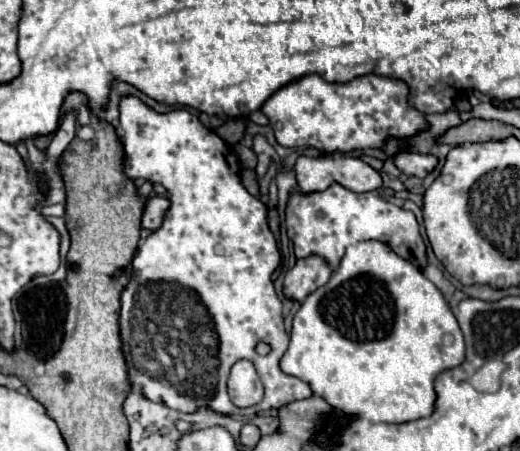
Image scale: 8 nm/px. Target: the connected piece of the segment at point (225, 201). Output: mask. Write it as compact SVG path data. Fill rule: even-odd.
M129 94L129 96L121 96L119 100L119 122L121 122L121 136L123 136L123 144L125 144L125 174L129 178L145 178L149 182L159 182L167 188L167 192L171 194L171 208L167 210L165 214L165 220L163 220L163 226L159 230L155 230L137 250L135 258L133 258L133 280L131 284L127 286L127 290L123 292L121 296L121 318L119 318L119 324L121 324L121 340L123 340L123 352L125 352L125 360L127 360L127 366L129 366L129 380L131 384L139 384L145 392L147 398L151 398L153 402L163 402L167 404L169 408L175 408L175 410L181 410L181 412L195 412L197 408L205 406L205 408L211 408L219 414L243 414L243 416L253 416L261 410L271 410L271 408L283 408L285 404L291 404L295 400L303 400L303 398L309 398L311 396L311 388L295 378L295 376L287 376L281 372L279 368L279 360L281 356L285 354L287 346L289 346L289 336L285 334L285 326L283 326L283 316L281 316L281 300L275 292L275 286L273 286L273 280L271 280L271 274L275 272L275 268L279 266L281 262L281 254L279 254L279 248L277 248L277 242L275 242L275 236L273 232L269 230L267 226L267 206L257 200L255 196L251 196L243 184L241 184L241 178L239 178L239 160L235 158L235 154L231 152L231 148L215 134L211 132L209 128L205 128L197 116L189 114L185 108L179 108L179 110L171 110L171 112L165 112L165 114L159 114L155 112L151 106L147 106L145 102L141 102L137 96ZM257 342L267 342L271 344L271 352L261 358L257 352L255 352L255 344ZM237 360L249 360L255 364L255 370L265 386L265 398L255 406L255 408L237 408L231 400L229 400L229 394L227 394L227 378L229 378L229 370L231 366L237 362Z

